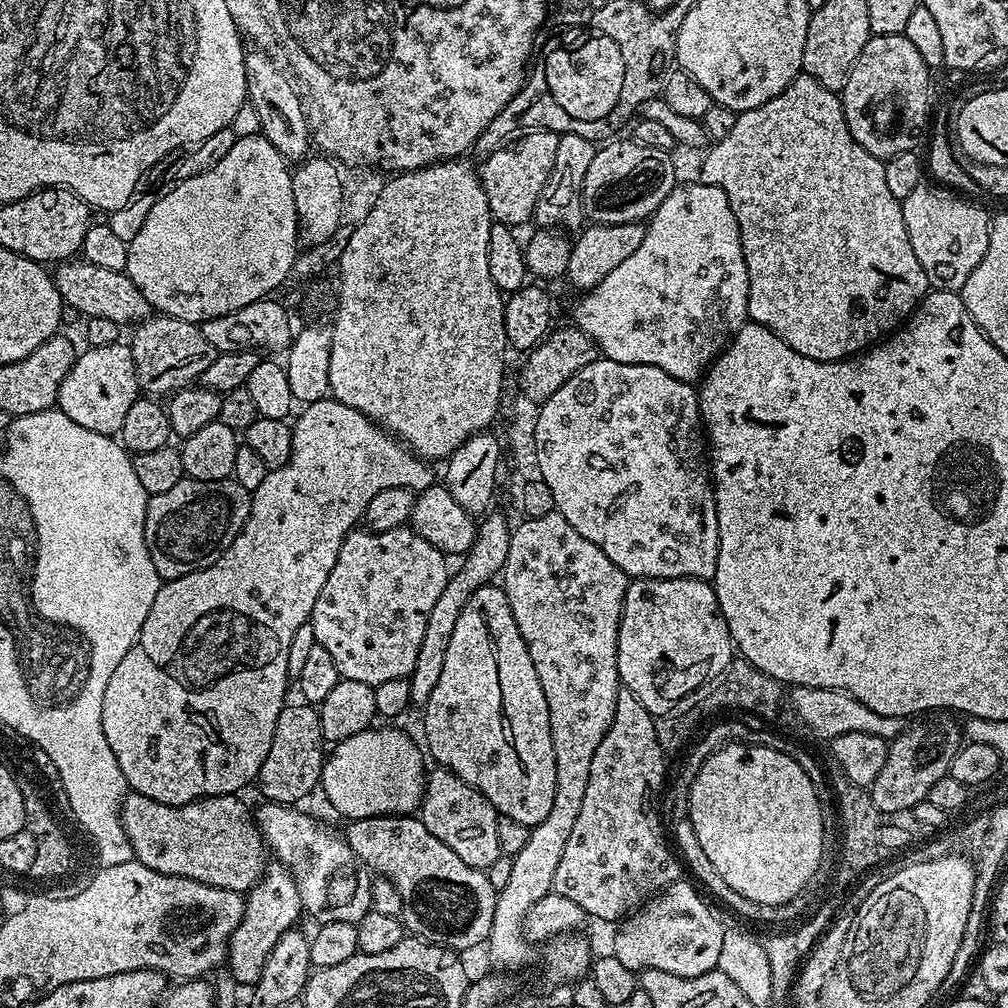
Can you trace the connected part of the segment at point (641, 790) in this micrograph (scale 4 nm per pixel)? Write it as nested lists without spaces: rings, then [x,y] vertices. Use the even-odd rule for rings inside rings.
[[[621,687],[610,730],[606,730],[606,738],[602,738],[598,750],[594,750],[594,758],[590,758],[590,782],[586,782],[582,810],[578,810],[578,819],[574,821],[574,830],[570,830],[570,839],[566,842],[566,850],[562,850],[562,859],[558,862],[558,870],[554,870],[552,883],[554,891],[582,906],[591,919],[593,916],[596,920],[620,922],[681,879],[681,861],[670,844],[668,849],[664,832],[660,829],[660,816],[656,813],[656,799],[664,784],[664,760],[666,754],[662,746],[658,746],[653,713],[638,702],[631,690]]]

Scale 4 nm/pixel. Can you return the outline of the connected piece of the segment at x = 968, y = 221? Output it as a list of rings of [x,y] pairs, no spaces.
[[[921,182],[902,201],[910,246],[918,262],[922,262],[929,285],[941,292],[959,292],[988,249],[992,233],[990,216],[968,200],[971,199],[957,194],[951,188],[935,182]]]

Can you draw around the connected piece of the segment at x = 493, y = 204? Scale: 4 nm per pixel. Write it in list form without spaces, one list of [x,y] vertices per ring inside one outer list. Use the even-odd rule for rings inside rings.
[[[528,130],[521,136],[524,137],[513,148],[500,146],[495,151],[485,155],[482,160],[484,165],[479,165],[478,168],[480,185],[486,190],[492,219],[504,226],[517,226],[516,224],[524,224],[527,220],[531,221],[533,219],[538,194],[542,194],[542,186],[546,186],[546,182],[550,178],[554,166],[554,153],[558,150],[558,135],[555,132]]]

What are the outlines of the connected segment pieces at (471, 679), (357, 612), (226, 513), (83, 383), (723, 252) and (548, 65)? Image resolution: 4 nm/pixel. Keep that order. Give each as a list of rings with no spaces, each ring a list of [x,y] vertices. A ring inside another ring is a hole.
[[[489,582],[474,590],[470,602],[462,606],[458,622],[454,622],[454,635],[450,637],[450,646],[446,646],[446,658],[442,658],[438,686],[434,686],[434,694],[430,694],[422,708],[424,736],[428,739],[426,752],[431,759],[432,756],[436,759],[439,767],[448,768],[458,774],[462,782],[478,789],[499,815],[514,818],[514,822],[522,822],[522,826],[532,829],[538,822],[546,822],[546,814],[550,814],[550,806],[554,806],[556,763],[554,754],[550,754],[550,772],[540,786],[532,786],[528,780],[522,782],[530,774],[516,748],[508,718],[494,636],[486,630],[486,618],[498,618],[498,614],[484,608],[504,608],[504,626],[508,626],[506,618],[514,616],[514,610],[510,610],[503,587],[494,585]]]
[[[408,526],[385,532],[349,532],[342,542],[342,550],[338,550],[338,562],[334,562],[334,570],[330,570],[330,578],[326,578],[318,593],[318,602],[314,602],[310,621],[316,643],[326,646],[341,678],[375,686],[390,682],[390,678],[411,676],[414,661],[418,659],[418,646],[422,646],[422,634],[426,634],[430,610],[434,610],[434,602],[438,602],[448,585],[450,567],[444,560],[447,560],[445,553],[430,546],[426,538]]]
[[[237,480],[199,482],[193,488],[196,488],[193,492],[184,492],[181,486],[174,486],[162,494],[148,497],[144,527],[146,546],[150,550],[150,562],[154,562],[154,570],[158,570],[161,581],[182,578],[218,562],[250,514],[252,494]]]
[[[121,342],[114,346],[85,347],[70,366],[56,395],[56,404],[78,426],[94,430],[94,434],[115,437],[126,422],[126,413],[141,395],[140,383],[134,370],[131,347]]]
[[[677,183],[672,193],[662,202],[662,206],[658,206],[658,210],[652,213],[647,221],[642,246],[638,246],[638,250],[634,250],[634,254],[630,254],[630,258],[625,258],[616,269],[610,270],[610,274],[606,274],[602,282],[587,289],[572,312],[573,318],[576,319],[573,320],[575,327],[581,328],[592,339],[603,359],[642,366],[658,366],[658,370],[666,370],[666,374],[689,382],[699,381],[708,371],[712,361],[728,347],[728,341],[739,332],[740,327],[749,323],[747,266],[746,258],[743,256],[742,238],[739,236],[738,218],[734,216],[734,210],[730,210],[730,202],[717,184],[695,183]]]
[[[600,33],[591,35],[588,40],[578,49],[568,51],[565,47],[557,47],[558,50],[550,51],[544,60],[545,89],[555,102],[565,112],[576,120],[598,121],[605,120],[613,112],[614,106],[620,101],[622,94],[623,79],[625,78],[625,63],[622,50],[608,35]]]

